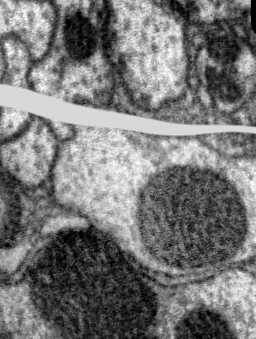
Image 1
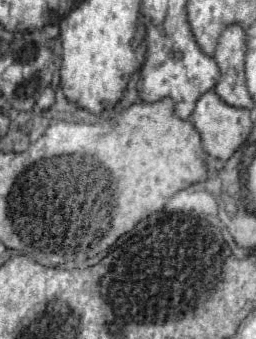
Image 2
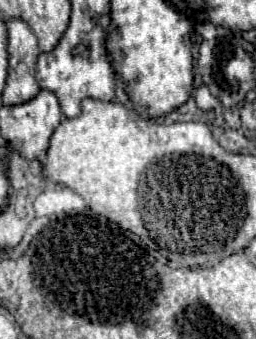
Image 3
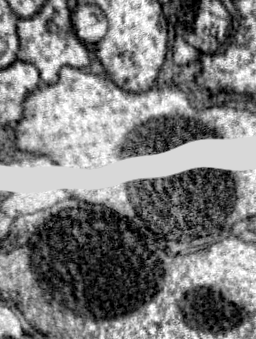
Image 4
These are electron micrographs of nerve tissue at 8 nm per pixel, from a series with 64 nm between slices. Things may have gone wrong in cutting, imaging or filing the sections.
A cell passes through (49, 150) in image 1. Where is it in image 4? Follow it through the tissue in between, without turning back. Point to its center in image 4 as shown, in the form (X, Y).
(2, 94)

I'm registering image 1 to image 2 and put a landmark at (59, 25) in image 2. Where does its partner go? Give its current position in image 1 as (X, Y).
(184, 18)

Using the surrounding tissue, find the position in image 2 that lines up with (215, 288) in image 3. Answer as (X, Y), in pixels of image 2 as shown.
(40, 288)

